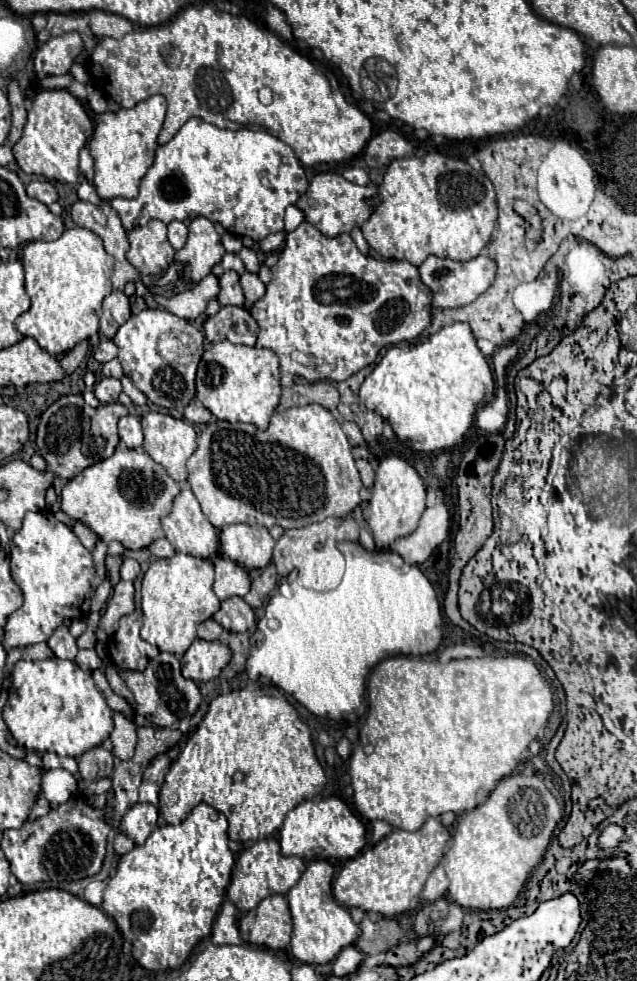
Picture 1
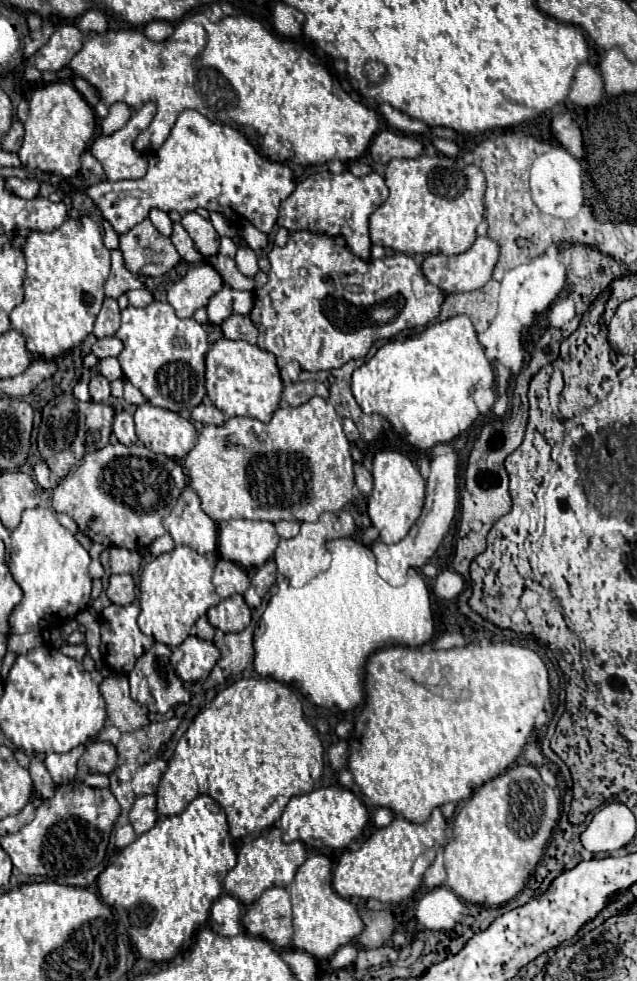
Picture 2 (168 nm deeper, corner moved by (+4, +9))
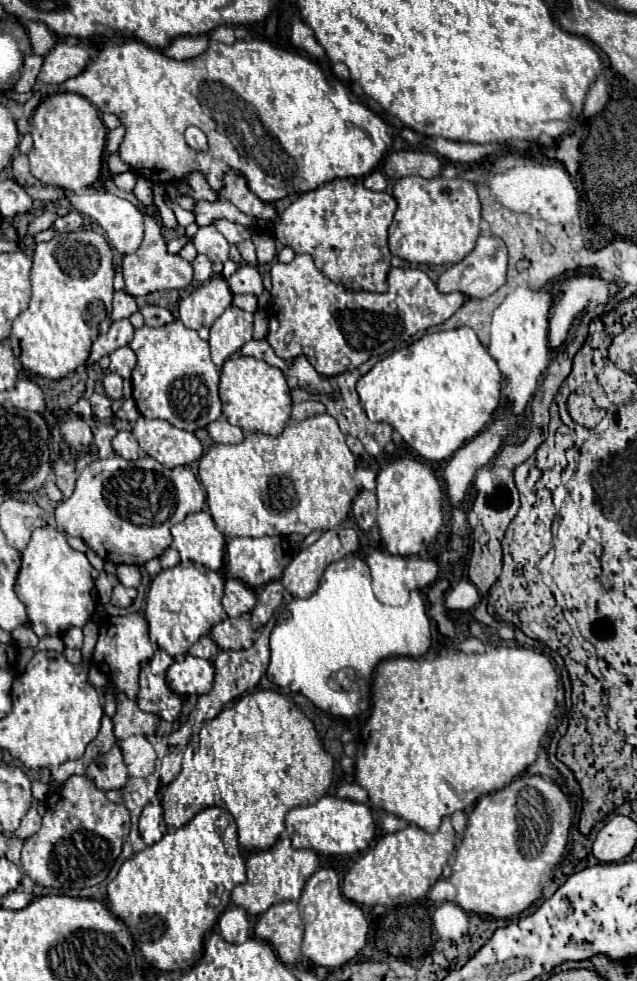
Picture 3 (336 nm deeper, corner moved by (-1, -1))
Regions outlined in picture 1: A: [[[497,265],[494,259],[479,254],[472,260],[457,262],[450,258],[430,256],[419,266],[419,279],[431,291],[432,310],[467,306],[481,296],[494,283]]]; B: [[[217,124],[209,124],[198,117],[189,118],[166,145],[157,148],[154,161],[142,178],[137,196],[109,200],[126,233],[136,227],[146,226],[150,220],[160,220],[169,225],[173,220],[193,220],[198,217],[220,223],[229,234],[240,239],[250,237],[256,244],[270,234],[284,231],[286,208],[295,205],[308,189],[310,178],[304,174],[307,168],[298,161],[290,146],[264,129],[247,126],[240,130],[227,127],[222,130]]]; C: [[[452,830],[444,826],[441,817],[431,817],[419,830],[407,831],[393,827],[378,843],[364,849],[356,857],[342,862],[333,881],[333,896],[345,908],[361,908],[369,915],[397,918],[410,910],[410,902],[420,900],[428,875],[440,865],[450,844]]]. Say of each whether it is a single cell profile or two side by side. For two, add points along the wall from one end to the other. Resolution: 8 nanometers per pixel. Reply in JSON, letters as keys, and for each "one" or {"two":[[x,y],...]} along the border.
{"A":"one","B":"one","C":"one"}

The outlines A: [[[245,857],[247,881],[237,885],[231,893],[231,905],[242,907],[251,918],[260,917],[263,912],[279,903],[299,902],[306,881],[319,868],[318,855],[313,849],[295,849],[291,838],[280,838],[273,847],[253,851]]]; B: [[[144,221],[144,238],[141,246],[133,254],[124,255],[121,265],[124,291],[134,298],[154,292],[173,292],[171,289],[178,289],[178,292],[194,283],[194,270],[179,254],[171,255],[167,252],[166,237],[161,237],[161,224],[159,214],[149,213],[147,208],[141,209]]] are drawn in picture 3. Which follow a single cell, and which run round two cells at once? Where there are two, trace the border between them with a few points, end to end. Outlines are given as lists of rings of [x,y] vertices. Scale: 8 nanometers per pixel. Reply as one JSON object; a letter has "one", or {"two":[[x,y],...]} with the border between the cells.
{"A":"one","B":"one"}

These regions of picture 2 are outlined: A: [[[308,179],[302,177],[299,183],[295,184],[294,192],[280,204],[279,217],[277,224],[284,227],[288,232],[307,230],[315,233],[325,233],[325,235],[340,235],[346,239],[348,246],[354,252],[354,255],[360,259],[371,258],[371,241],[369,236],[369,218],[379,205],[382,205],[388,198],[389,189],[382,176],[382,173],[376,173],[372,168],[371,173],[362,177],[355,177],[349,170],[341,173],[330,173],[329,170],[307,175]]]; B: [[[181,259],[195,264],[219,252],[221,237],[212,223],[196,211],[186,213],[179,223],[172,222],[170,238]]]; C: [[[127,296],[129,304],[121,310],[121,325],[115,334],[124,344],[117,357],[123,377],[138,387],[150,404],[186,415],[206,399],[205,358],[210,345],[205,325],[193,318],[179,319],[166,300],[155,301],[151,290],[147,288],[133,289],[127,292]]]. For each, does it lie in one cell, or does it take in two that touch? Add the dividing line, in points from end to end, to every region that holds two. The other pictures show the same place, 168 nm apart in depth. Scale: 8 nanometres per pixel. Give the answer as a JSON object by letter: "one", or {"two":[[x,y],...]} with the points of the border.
{"A":"one","B":{"two":[[179,223],[191,239],[193,246],[203,257]]},"C":{"two":[[154,300],[143,307],[128,304]]}}

